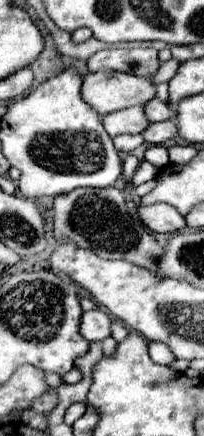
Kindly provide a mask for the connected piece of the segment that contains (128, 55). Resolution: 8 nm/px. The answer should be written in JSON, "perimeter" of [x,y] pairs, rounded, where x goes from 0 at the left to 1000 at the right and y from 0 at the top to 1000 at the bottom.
{"perimeter":[[[544,110],[456,124],[426,138],[426,151],[446,165],[534,156],[574,165],[740,179],[779,156],[779,138],[770,138],[770,115],[750,110]]]}

